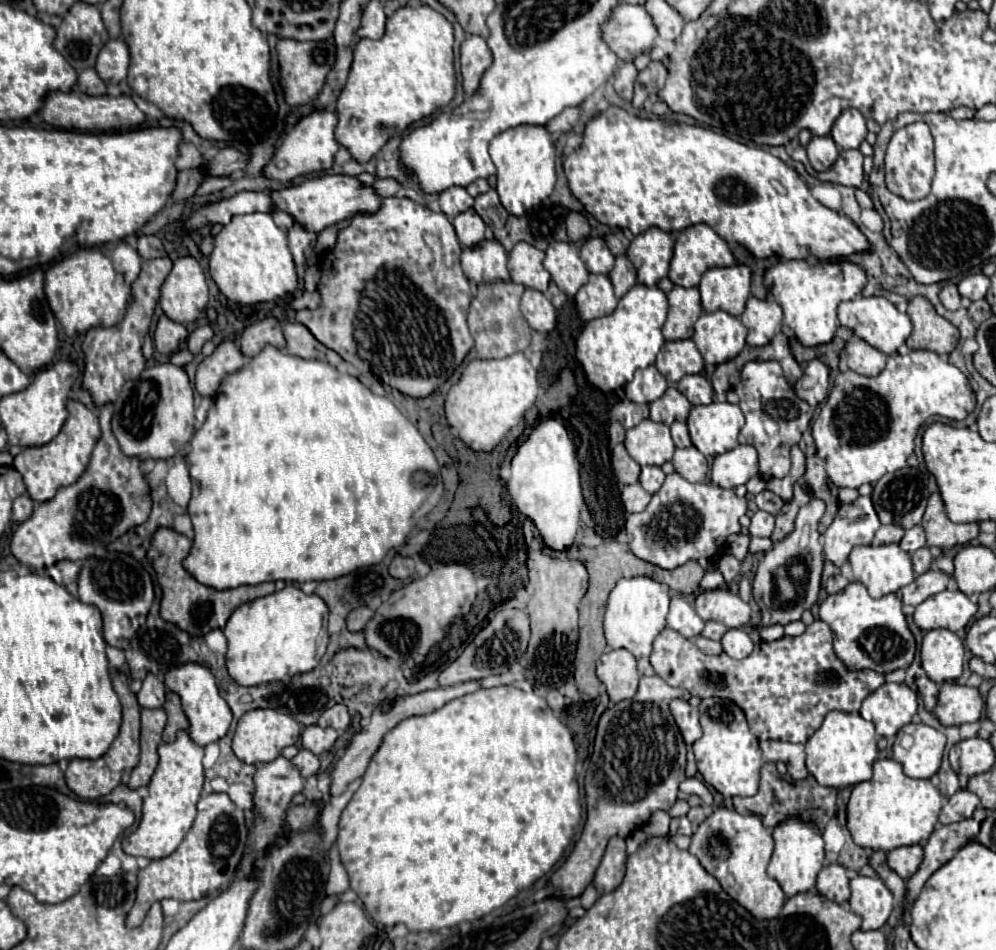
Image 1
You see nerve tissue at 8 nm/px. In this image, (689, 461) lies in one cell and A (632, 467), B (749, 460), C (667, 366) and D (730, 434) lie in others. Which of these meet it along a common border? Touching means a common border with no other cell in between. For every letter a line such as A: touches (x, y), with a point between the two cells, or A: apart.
A: apart
B: touches (709, 469)
C: apart
D: touches (701, 452)

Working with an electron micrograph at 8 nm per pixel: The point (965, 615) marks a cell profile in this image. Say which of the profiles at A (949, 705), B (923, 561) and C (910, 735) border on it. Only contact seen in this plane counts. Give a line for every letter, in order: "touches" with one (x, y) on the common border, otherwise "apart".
A: apart
B: apart
C: apart

